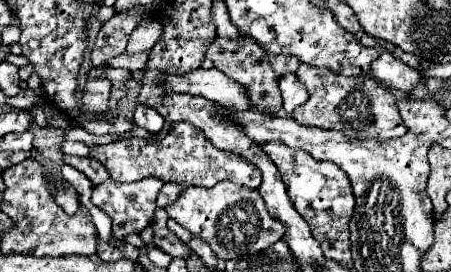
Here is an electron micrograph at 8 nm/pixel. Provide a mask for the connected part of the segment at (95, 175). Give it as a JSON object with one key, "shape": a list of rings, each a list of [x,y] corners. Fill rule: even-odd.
{"shape":[[[64,156],[64,164],[72,164],[76,170],[80,170],[82,174],[86,174],[86,178],[92,184],[102,184],[104,180],[108,180],[108,170],[104,170],[104,166],[94,160],[94,158],[80,158],[80,156]]]}

